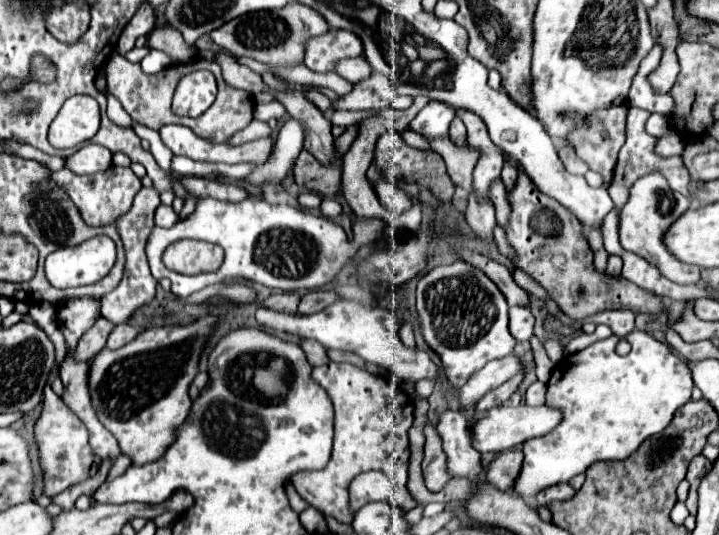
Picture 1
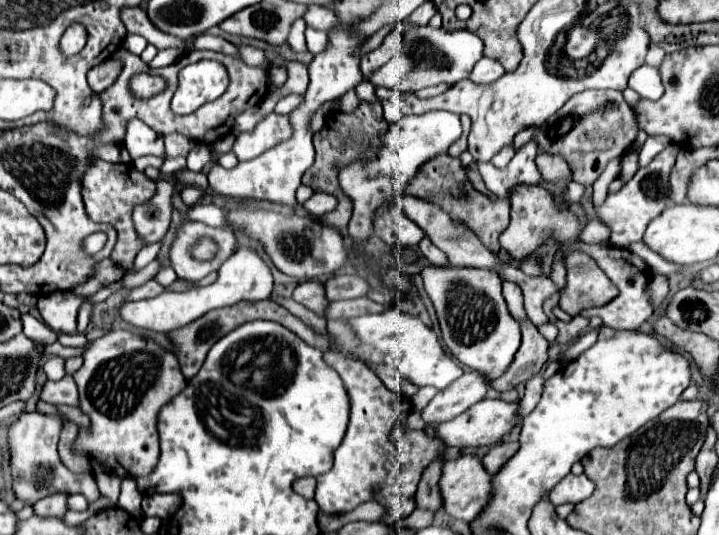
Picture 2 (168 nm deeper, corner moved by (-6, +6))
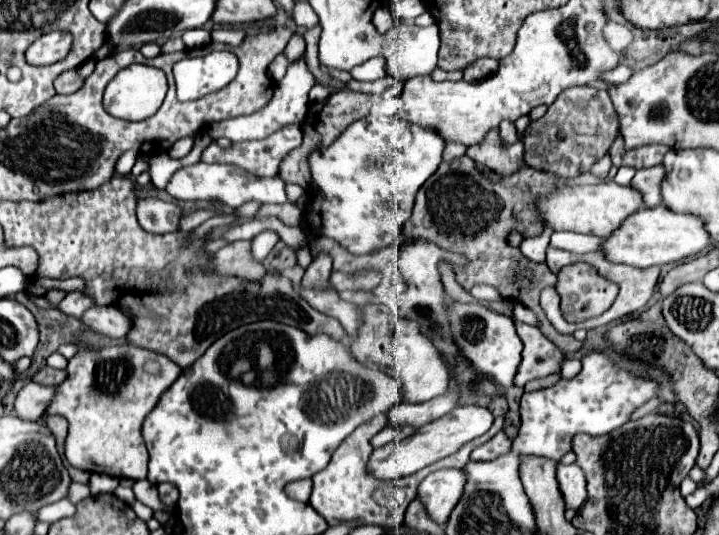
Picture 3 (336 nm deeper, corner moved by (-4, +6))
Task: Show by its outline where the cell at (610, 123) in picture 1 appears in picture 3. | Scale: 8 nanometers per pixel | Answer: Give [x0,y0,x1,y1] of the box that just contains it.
[525,86,619,178]

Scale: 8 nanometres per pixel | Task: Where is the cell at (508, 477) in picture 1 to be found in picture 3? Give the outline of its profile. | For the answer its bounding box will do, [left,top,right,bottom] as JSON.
[471,432,511,462]

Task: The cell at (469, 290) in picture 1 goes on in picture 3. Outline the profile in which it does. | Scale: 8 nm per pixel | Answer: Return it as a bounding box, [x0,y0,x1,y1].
[447,302,523,388]

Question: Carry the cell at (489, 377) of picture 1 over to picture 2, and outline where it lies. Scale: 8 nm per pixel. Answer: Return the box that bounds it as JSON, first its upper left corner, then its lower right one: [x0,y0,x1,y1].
[421,372,487,424]

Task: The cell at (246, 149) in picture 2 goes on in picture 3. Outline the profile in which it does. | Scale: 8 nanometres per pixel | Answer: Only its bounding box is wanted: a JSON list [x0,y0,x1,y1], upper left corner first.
[208,60,315,142]

